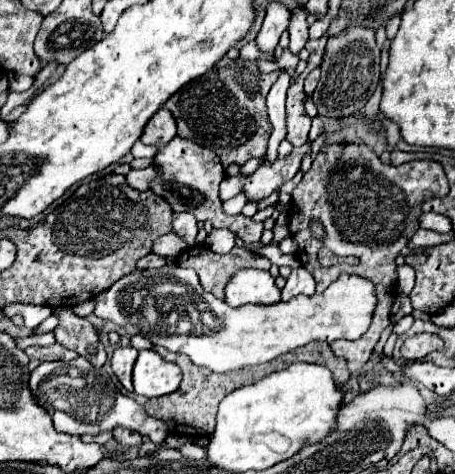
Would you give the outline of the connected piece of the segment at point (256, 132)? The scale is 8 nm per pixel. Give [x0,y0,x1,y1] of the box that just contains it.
[164,56,282,168]

